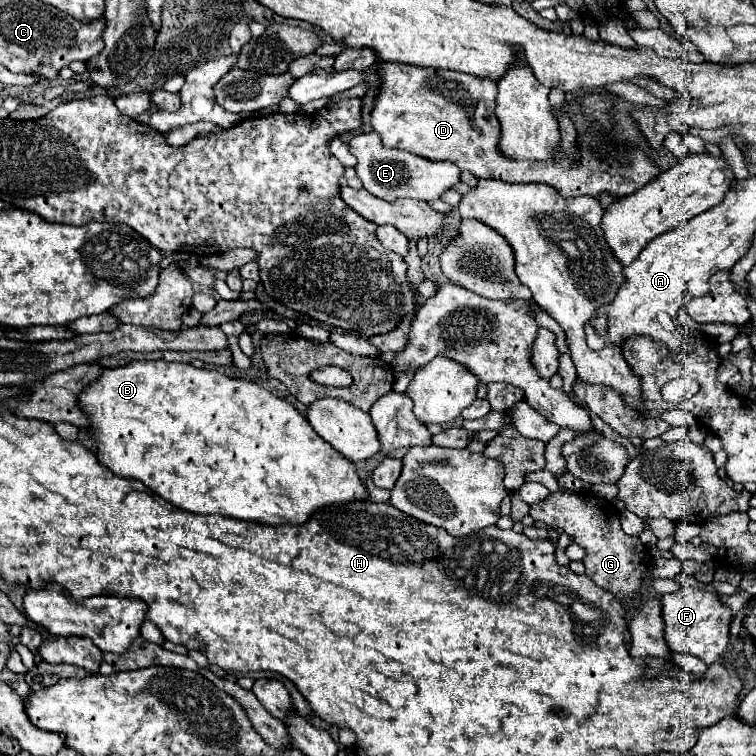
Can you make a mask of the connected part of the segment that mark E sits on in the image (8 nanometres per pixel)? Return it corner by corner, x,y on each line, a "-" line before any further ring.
374,132
358,134
350,142
350,152
358,158
356,174
362,180
364,188
382,198
382,200
396,200
396,198
414,198
414,200
436,200
442,192
452,188
460,182
460,168
450,162
432,162
412,152
384,148
380,138

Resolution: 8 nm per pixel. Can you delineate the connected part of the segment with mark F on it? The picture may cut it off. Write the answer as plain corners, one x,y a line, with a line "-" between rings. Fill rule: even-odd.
680,588
678,592
664,594
662,598
662,618
664,618
664,638
670,650
692,654
700,660
706,662
706,666
714,664
716,660
722,658
730,636
730,622
732,622
732,612
728,606
720,602
720,598
712,592
696,590
696,588

